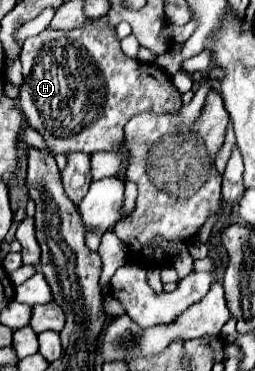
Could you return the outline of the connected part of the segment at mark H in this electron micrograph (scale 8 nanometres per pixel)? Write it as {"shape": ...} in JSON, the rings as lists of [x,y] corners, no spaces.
{"shape":[[[107,17],[87,19],[83,29],[57,31],[45,29],[37,37],[29,37],[21,49],[23,63],[23,83],[19,87],[17,105],[25,117],[25,121],[43,135],[47,147],[55,155],[69,155],[73,151],[81,151],[93,155],[97,151],[109,151],[119,145],[123,139],[125,123],[139,113],[175,113],[179,111],[181,95],[173,87],[169,75],[159,69],[155,63],[141,63],[137,59],[127,57],[115,35],[115,27],[109,25]]]}

